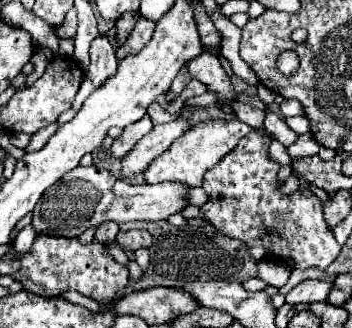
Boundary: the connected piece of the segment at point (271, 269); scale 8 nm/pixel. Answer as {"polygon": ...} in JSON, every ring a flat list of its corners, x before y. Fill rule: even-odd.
{"polygon":[[259,262,257,264,257,278,265,280,269,286,281,288,287,278,289,278,291,270,285,270,285,266,281,266,281,262]]}

